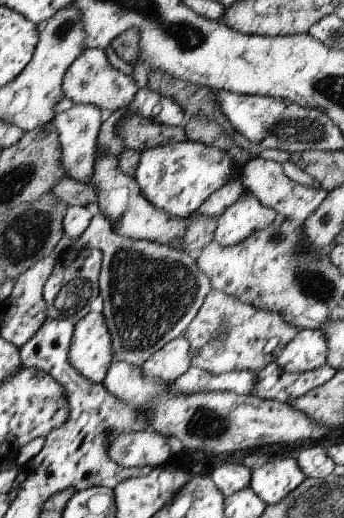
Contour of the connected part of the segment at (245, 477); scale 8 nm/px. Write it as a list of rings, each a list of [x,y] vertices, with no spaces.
[[[227,462],[227,464],[221,464],[217,468],[212,468],[209,475],[217,485],[217,488],[226,497],[250,486],[252,472],[242,464]]]

